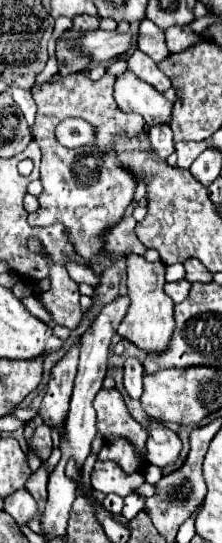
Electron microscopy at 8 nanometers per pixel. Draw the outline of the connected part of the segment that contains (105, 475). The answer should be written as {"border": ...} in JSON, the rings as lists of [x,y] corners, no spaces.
{"border":[[[97,460],[93,468],[93,488],[103,492],[103,494],[119,494],[127,496],[133,488],[137,488],[141,482],[145,482],[141,472],[135,474],[125,474],[123,468],[111,460]]]}

